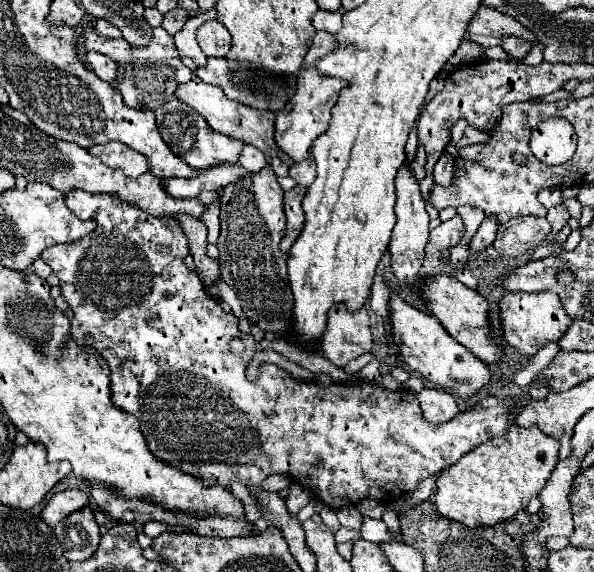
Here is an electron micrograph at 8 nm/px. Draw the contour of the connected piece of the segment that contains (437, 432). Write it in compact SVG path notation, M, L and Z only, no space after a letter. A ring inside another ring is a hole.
M79 188L71 190L69 194L65 194L65 204L77 218L93 220L97 224L97 228L91 234L87 234L85 238L81 238L77 242L71 242L71 244L57 244L53 248L47 248L41 254L41 258L51 266L53 274L59 278L61 296L69 302L69 308L73 310L71 334L77 340L77 344L87 344L87 346L95 348L107 360L107 364L111 368L111 392L113 392L111 400L113 400L113 404L117 408L131 412L141 422L141 432L143 432L151 452L159 460L167 462L167 464L171 464L171 466L175 466L175 468L179 468L179 470L183 470L187 474L199 476L205 486L219 484L219 486L229 488L231 482L261 484L269 474L287 474L287 476L293 476L293 478L303 478L303 480L297 480L297 482L301 482L301 486L309 488L325 506L329 506L333 510L341 510L341 508L347 508L347 506L357 506L365 498L373 498L373 500L379 500L379 502L391 502L395 498L401 498L401 496L413 492L425 478L429 478L429 476L433 476L433 474L453 466L463 454L467 454L477 444L507 432L507 428L509 428L509 412L507 412L507 408L511 404L515 404L515 398L503 398L501 400L501 398L489 396L489 398L483 398L473 408L469 408L465 412L459 412L449 422L431 424L431 422L427 422L423 418L423 412L421 412L417 396L411 390L405 390L405 388L393 392L393 390L385 390L383 386L379 386L375 382L369 384L369 382L363 382L363 380L331 384L329 388L323 388L323 386L319 386L315 382L295 380L285 370L281 370L279 366L270 363L261 364L261 368L259 368L261 376L259 376L257 382L249 382L245 378L245 366L251 362L251 358L255 354L255 338L253 338L253 334L245 334L245 332L239 330L239 320L233 314L225 314L221 304L219 304L219 300L213 300L207 294L205 284L199 280L197 272L193 272L193 270L189 270L185 266L185 256L189 254L189 244L187 244L187 238L185 238L185 234L179 228L175 218L149 216L139 206L129 204L125 200L119 200L119 196L113 196L113 194L91 194L91 192L85 192L85 190L79 190ZM103 262L109 262L107 264L109 272L105 272L105 274L101 272L101 264ZM233 336L243 338L243 342L245 342L245 352L243 354L231 354L229 352L229 340Z

